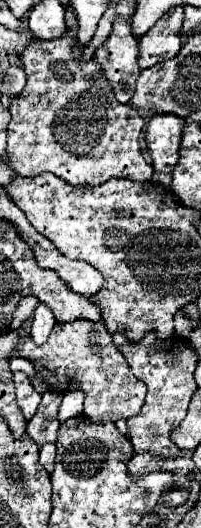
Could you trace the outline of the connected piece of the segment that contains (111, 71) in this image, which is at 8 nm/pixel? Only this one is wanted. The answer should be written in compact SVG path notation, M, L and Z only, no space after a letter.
M117 18L111 36L101 48L97 48L95 62L101 66L107 82L111 82L115 98L123 104L131 100L135 82L141 72L137 64L137 54L137 40L131 34L129 22Z

